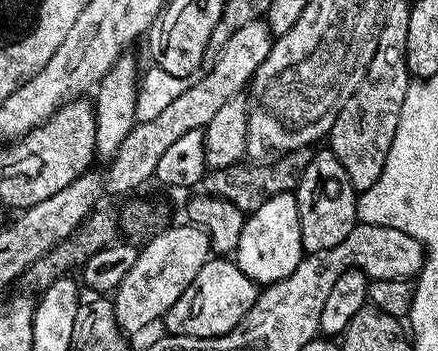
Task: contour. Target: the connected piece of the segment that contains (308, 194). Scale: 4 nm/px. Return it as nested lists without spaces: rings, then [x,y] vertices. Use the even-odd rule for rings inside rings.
[[[329,150],[313,153],[299,179],[296,195],[303,253],[327,252],[332,250],[332,246],[340,246],[340,242],[352,234],[354,225],[359,223],[358,196],[352,182],[348,182],[348,174],[344,174],[344,166],[340,166],[334,153]]]

